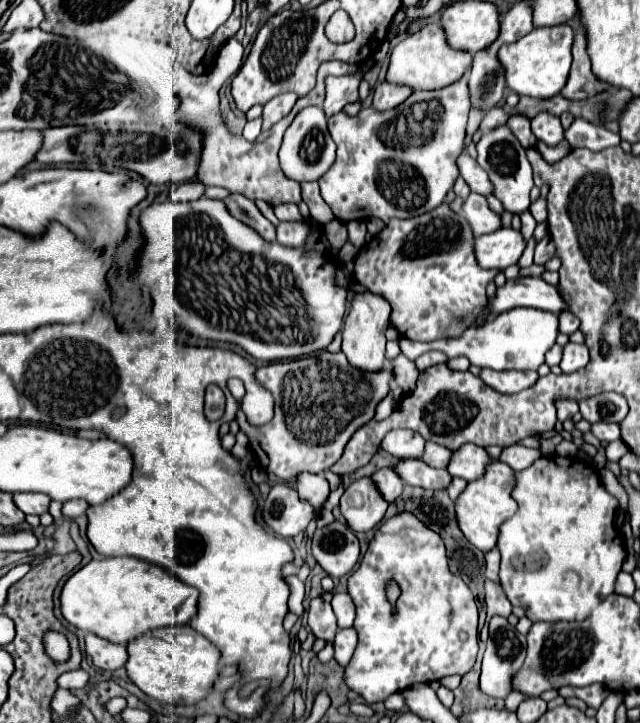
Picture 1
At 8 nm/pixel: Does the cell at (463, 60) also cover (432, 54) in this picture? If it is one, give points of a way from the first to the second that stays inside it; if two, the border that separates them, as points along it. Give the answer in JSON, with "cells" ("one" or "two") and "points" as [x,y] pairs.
{"cells":"one","points":[[448,55]]}

